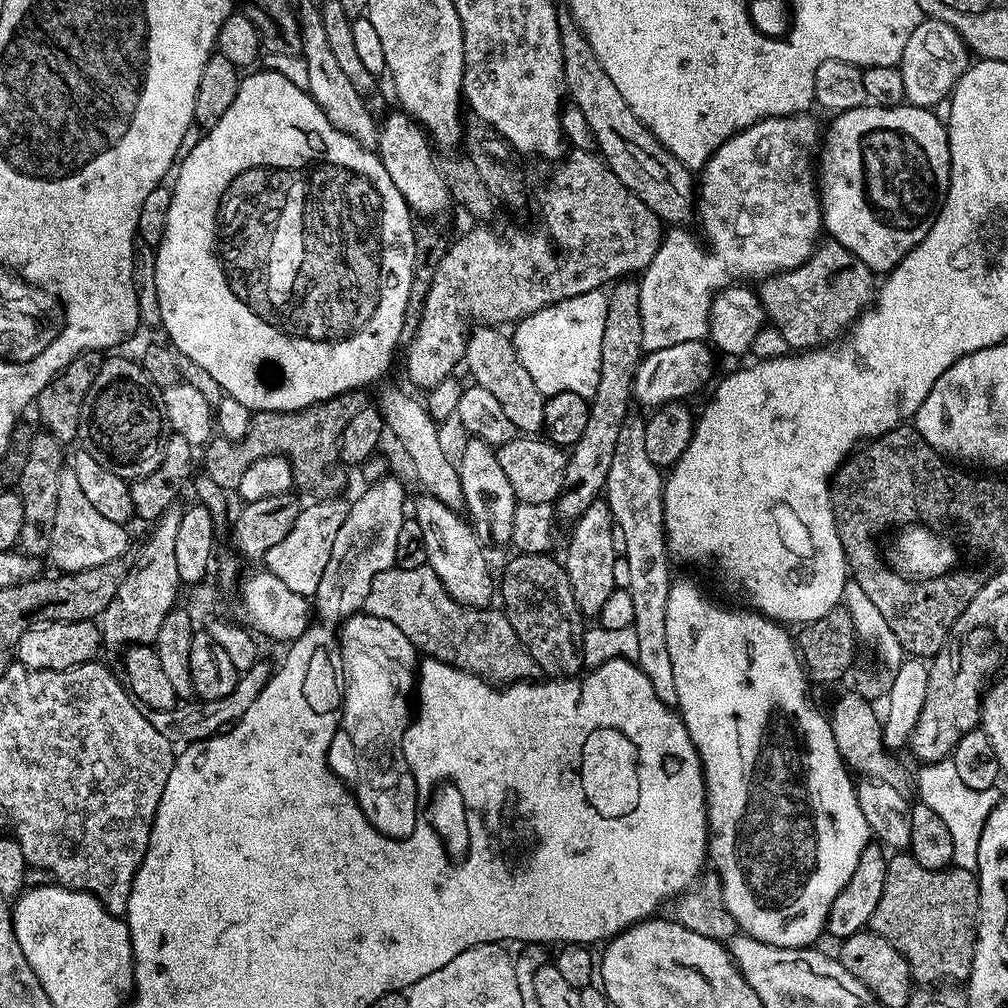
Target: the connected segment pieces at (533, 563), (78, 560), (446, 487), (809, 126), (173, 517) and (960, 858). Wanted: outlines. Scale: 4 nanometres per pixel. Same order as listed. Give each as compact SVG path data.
M548 554L538 556L513 555L513 560L504 568L504 577L498 580L498 600L502 610L508 615L510 626L522 638L530 658L538 662L541 673L548 678L576 678L584 668L582 642L586 631L586 620L580 611L578 602L574 602L574 590L570 590L570 578L559 559L551 560Z
M71 466L65 467L58 478L58 514L54 514L54 530L52 531L52 541L48 547L47 559L52 559L57 564L61 573L81 572L90 570L94 566L102 566L106 562L114 562L121 559L128 548L129 529L118 522L110 522L110 518L104 517L101 512L93 506L86 494L82 491L82 485L78 482L78 474L74 474Z
M389 387L386 398L378 398L378 407L389 433L396 432L396 440L404 447L416 476L420 479L423 491L429 496L438 498L440 502L451 508L460 510L464 508L464 495L460 481L460 469L455 463L448 461L448 452L440 441L440 432L437 421L432 419L427 407L420 404L412 396L407 396L398 389Z
M801 114L798 116L771 116L765 120L760 120L757 124L751 124L749 128L734 133L726 142L722 142L722 146L718 146L718 150L704 163L698 176L698 220L700 216L700 224L704 227L704 236L708 239L708 248L703 248L687 232L689 230L687 227L669 227L660 240L660 245L650 262L650 266L645 268L639 277L640 305L642 306L642 346L645 353L654 350L666 350L666 346L678 346L678 342L704 340L708 336L708 315L710 314L712 299L718 292L723 292L725 288L735 285L737 282L752 282L748 280L759 282L765 280L767 276L777 276L780 272L788 272L791 268L802 266L808 260L813 259L818 248L818 241L822 236L818 172L814 167L814 157L817 155L821 140L822 124L820 128L819 122L812 117L812 114Z
M181 503L172 504L153 523L153 530L142 546L140 561L133 563L133 571L119 587L114 602L110 602L103 611L100 617L101 645L106 652L120 654L134 644L155 643L162 622L175 607L178 590L182 586L175 562L175 541L178 539L183 509Z
M952 759L937 760L934 764L924 764L921 772L916 776L916 788L920 791L919 803L930 806L942 822L946 822L946 830L950 830L950 842L954 842L954 854L952 859L955 867L976 867L976 850L978 838L982 832L982 826L990 814L990 810L996 808L997 802L1002 799L1001 793L996 788L986 790L970 790L954 770Z

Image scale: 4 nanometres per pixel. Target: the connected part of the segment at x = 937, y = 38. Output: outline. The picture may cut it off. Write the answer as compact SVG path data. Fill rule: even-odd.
M925 18L918 30L910 34L910 42L906 42L906 50L902 50L898 67L902 74L905 101L911 107L932 110L949 99L952 89L960 81L960 75L970 67L970 53L964 39L949 24Z

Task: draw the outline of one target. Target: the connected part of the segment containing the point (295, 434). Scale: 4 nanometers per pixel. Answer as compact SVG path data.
M364 390L343 392L293 412L252 412L242 438L232 441L217 435L208 441L203 449L203 475L214 478L214 482L226 490L235 490L242 474L246 474L246 470L258 462L258 458L284 456L290 462L293 485L312 496L308 498L331 500L339 497L343 493L340 491L348 484L349 472L340 459L340 439L350 418L369 407L368 394Z

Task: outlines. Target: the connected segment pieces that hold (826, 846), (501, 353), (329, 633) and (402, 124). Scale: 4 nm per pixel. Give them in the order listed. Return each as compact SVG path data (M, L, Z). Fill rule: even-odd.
M673 579L670 598L666 602L666 646L670 646L670 663L674 665L674 690L678 690L675 707L684 721L686 730L700 755L704 768L704 789L708 795L708 860L720 875L726 910L734 918L737 929L758 942L782 948L810 948L816 939L826 932L830 906L834 898L850 882L850 874L862 858L862 850L870 843L866 818L862 818L862 806L858 806L856 784L850 775L838 746L829 717L823 716L808 697L809 681L798 651L797 641L785 625L769 620L755 610L735 612L716 600L711 600L692 580Z
M476 326L469 331L468 345L464 351L463 363L468 364L468 372L473 376L475 387L490 390L494 399L502 406L506 418L514 422L517 433L536 434L544 428L543 392L534 386L534 378L522 366L516 348L512 344L509 333L496 326Z
M385 476L363 490L349 505L347 520L334 538L330 559L322 572L318 590L312 597L315 618L303 632L308 636L308 648L328 648L328 656L336 660L336 672L340 672L343 666L338 629L344 621L363 609L374 578L386 569L395 567L398 535L406 518L406 492L398 479Z
M403 110L389 111L378 124L375 153L382 166L386 166L386 174L390 174L390 182L394 182L398 194L408 204L409 212L420 218L432 218L435 212L444 212L450 205L446 178L442 178L437 157L432 157L433 141L427 131Z

